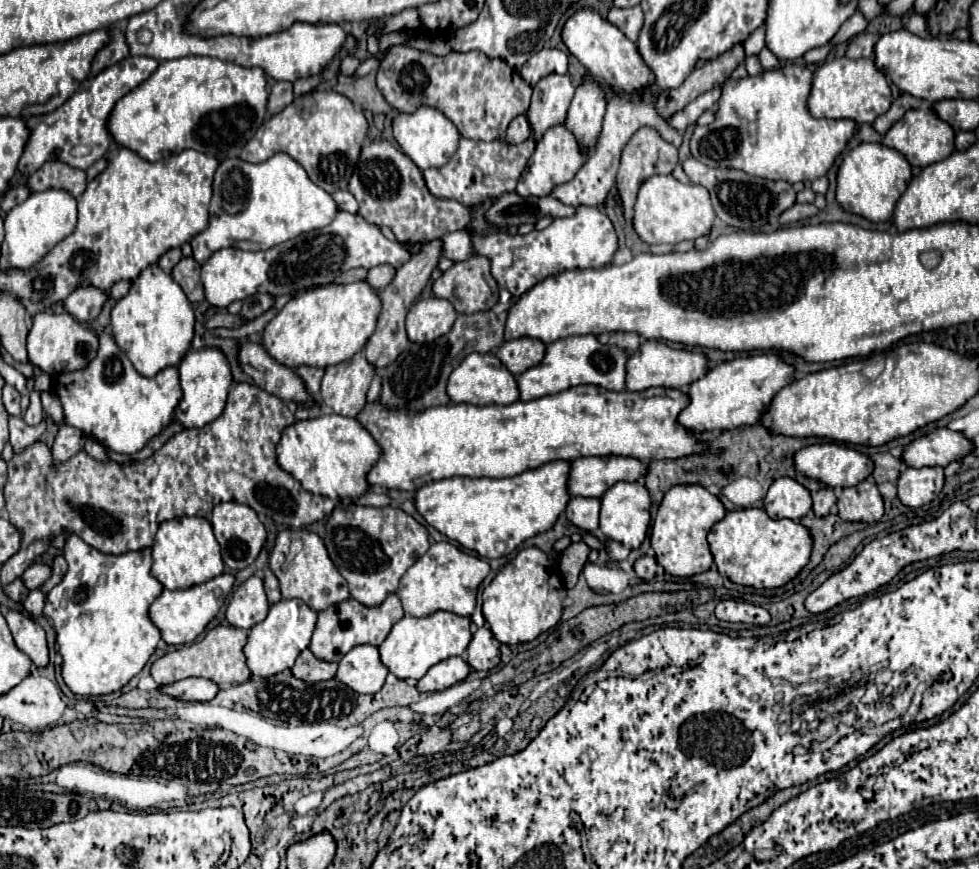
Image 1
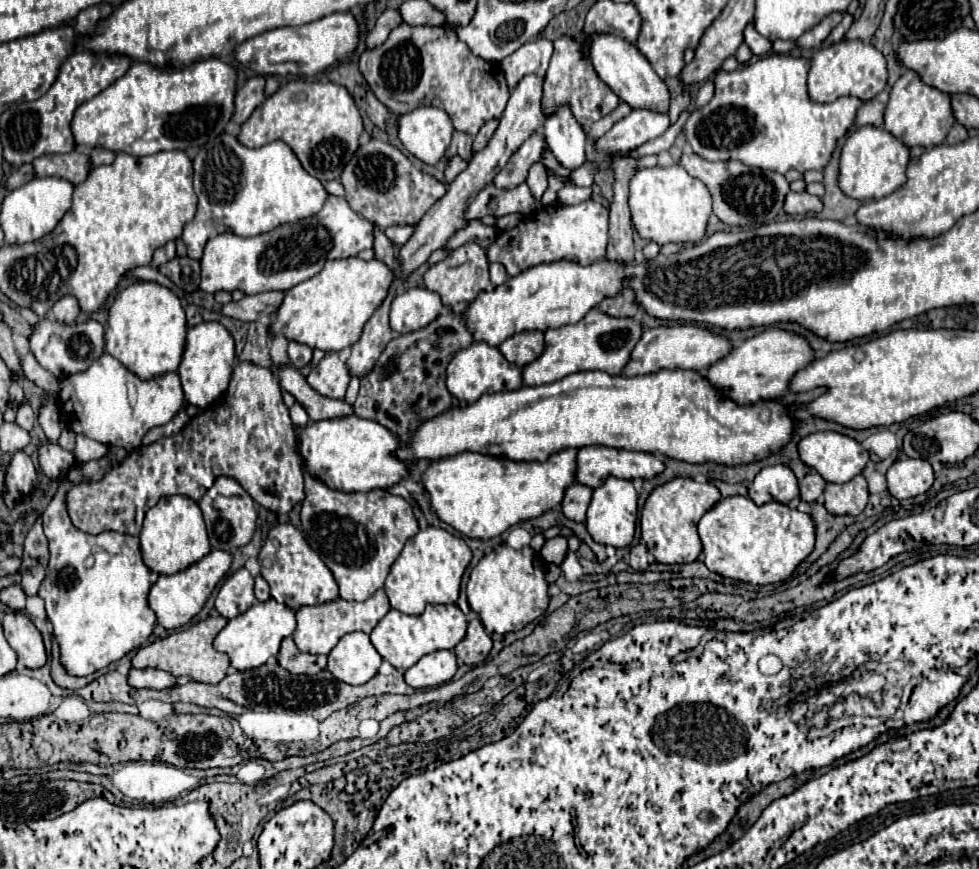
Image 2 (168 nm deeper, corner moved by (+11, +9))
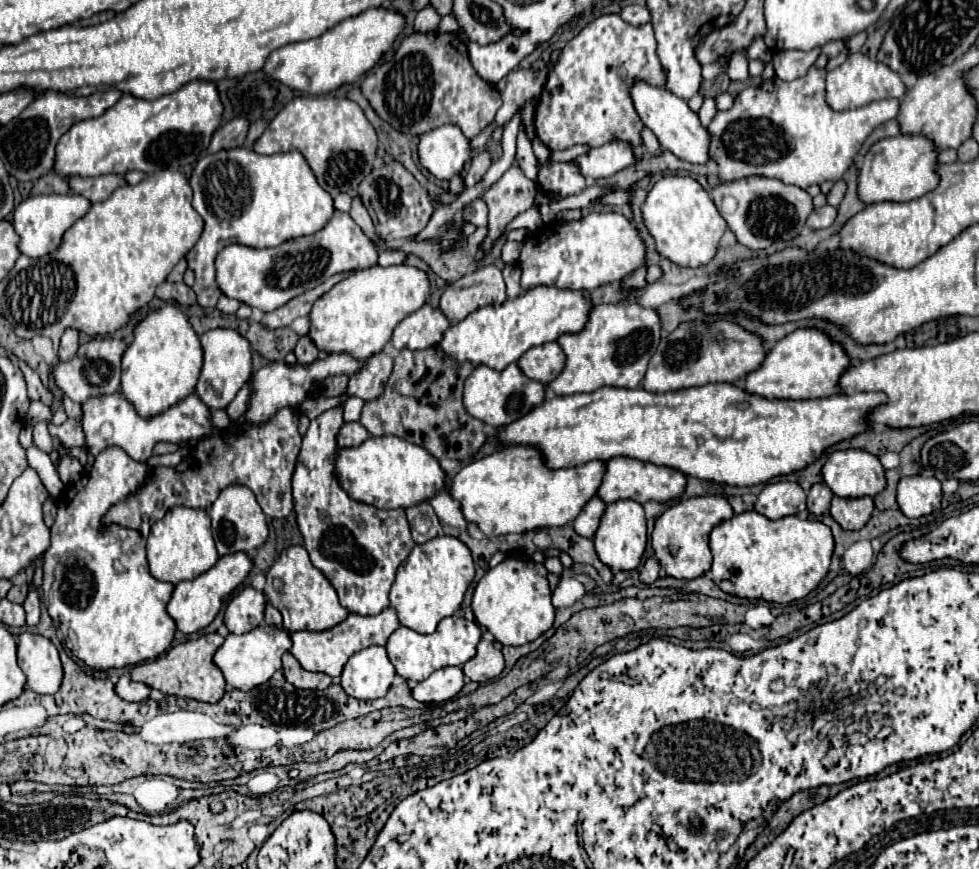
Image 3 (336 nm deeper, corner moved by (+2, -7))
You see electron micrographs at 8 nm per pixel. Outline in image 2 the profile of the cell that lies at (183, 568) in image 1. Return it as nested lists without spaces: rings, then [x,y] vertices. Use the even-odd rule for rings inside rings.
[[[184,496],[162,498],[146,512],[144,528],[140,532],[140,550],[144,564],[156,574],[178,574],[210,554],[210,542],[198,504]]]

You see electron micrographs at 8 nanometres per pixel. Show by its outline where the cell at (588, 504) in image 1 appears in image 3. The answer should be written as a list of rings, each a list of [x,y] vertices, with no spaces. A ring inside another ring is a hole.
[[[599,496],[591,498],[585,508],[581,510],[581,514],[575,518],[573,522],[573,528],[577,534],[585,536],[585,538],[593,538],[597,528],[599,528],[599,522],[601,522],[601,516],[605,512],[605,504],[603,500],[599,500]]]

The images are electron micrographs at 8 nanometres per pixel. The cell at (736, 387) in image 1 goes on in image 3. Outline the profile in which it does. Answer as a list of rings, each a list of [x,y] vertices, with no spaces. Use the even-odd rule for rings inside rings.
[[[797,328],[779,340],[767,354],[759,370],[751,372],[745,378],[745,390],[751,394],[773,398],[791,398],[791,400],[809,400],[823,398],[841,392],[839,380],[843,372],[851,366],[851,358],[843,352],[841,344],[835,344],[825,332],[817,328]]]

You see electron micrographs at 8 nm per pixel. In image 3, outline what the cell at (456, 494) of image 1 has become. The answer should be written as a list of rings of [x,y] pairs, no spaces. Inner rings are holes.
[[[513,444],[505,446],[481,460],[475,460],[461,468],[461,472],[455,476],[451,484],[451,496],[461,502],[463,514],[467,522],[475,522],[479,530],[489,536],[507,536],[507,534],[523,534],[539,528],[551,528],[551,526],[565,526],[577,518],[577,514],[583,510],[583,506],[597,494],[597,488],[603,480],[605,464],[601,460],[593,460],[575,468],[559,468],[551,470],[539,448],[529,444]]]

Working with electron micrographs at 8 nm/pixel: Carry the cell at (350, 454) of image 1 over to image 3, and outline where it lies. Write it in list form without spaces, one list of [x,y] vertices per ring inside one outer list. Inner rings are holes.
[[[397,436],[369,438],[361,446],[341,448],[335,472],[345,488],[345,492],[365,504],[375,508],[409,508],[421,502],[427,502],[445,488],[445,472],[425,448],[411,444]]]

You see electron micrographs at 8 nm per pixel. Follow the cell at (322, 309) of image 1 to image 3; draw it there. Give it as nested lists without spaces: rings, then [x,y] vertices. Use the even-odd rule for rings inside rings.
[[[375,264],[371,268],[357,270],[313,304],[309,336],[319,350],[337,354],[347,352],[357,360],[367,360],[375,352],[383,350],[383,346],[391,340],[395,326],[405,316],[427,302],[429,290],[431,282],[427,272],[409,264],[387,268]]]

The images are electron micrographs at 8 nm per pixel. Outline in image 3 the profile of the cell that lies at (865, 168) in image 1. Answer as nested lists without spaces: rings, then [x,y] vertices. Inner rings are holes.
[[[899,134],[879,140],[865,154],[859,168],[859,198],[865,204],[875,204],[883,200],[907,202],[931,192],[937,184],[937,148],[933,140],[927,140],[927,136]]]

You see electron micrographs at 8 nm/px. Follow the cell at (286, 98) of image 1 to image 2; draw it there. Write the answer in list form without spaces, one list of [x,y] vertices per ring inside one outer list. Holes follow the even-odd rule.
[[[254,76],[236,92],[234,122],[238,122],[238,124],[246,122],[250,118],[250,114],[254,112],[254,108],[258,108],[266,100],[264,84],[266,84],[264,76]]]

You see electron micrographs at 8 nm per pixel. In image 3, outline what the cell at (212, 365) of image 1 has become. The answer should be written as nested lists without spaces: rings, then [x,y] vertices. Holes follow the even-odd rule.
[[[215,328],[201,336],[201,346],[205,352],[205,362],[195,392],[211,410],[227,408],[251,376],[251,344],[247,344],[247,338],[231,328]]]

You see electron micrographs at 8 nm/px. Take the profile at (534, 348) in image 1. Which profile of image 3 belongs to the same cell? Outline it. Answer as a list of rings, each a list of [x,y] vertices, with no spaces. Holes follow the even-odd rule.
[[[547,342],[535,348],[529,348],[519,358],[519,368],[527,378],[533,378],[541,384],[549,384],[555,380],[565,366],[565,352],[557,342]]]

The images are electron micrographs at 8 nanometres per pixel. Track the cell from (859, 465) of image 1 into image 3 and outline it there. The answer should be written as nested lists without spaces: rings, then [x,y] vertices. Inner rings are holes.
[[[865,450],[829,454],[823,466],[823,480],[831,492],[841,498],[877,496],[887,484],[883,464]]]

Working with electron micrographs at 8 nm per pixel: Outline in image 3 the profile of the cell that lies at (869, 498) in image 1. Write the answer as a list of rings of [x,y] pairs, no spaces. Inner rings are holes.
[[[833,496],[831,502],[831,516],[839,522],[843,530],[861,530],[871,512],[873,512],[873,498],[863,496],[863,498],[839,498]]]

